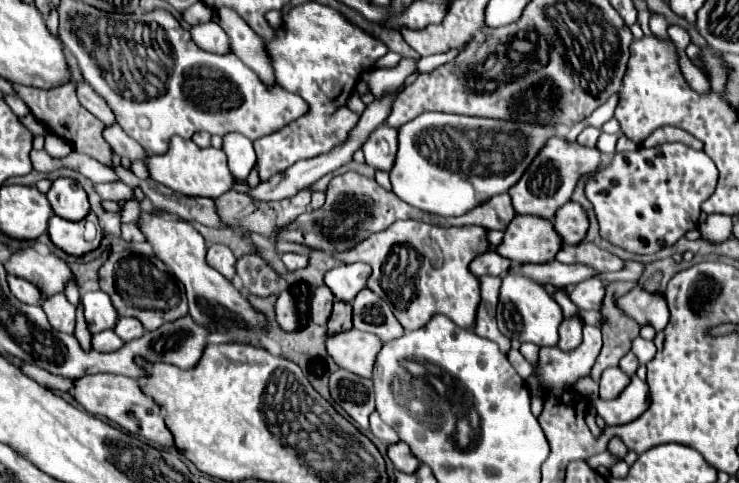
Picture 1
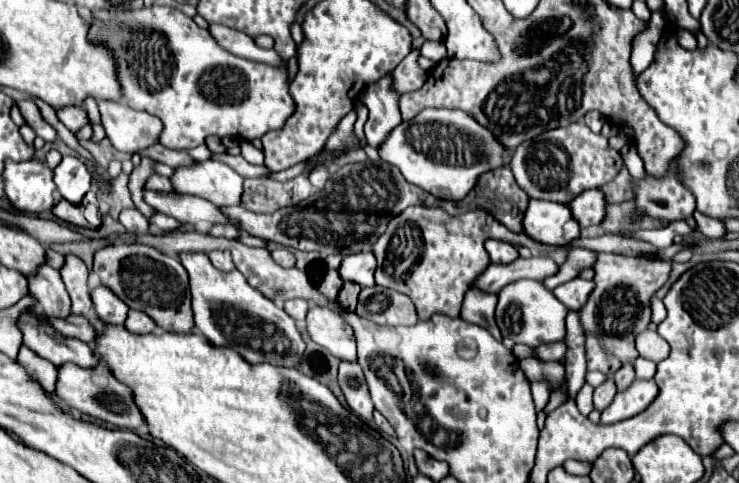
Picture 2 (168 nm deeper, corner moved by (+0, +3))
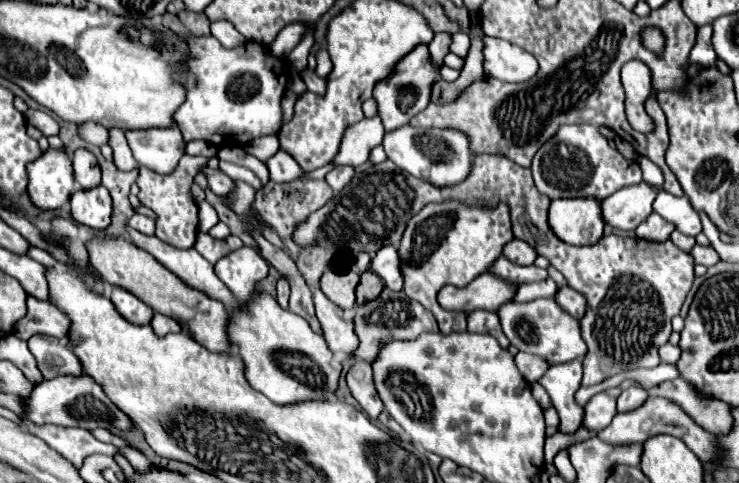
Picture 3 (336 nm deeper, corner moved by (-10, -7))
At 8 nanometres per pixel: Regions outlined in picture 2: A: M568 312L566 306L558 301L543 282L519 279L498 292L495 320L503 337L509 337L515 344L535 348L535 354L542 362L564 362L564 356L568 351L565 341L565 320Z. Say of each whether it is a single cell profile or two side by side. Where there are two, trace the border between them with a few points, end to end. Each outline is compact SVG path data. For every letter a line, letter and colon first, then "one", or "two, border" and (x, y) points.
A: two, border (564, 340), (546, 342), (534, 347)

